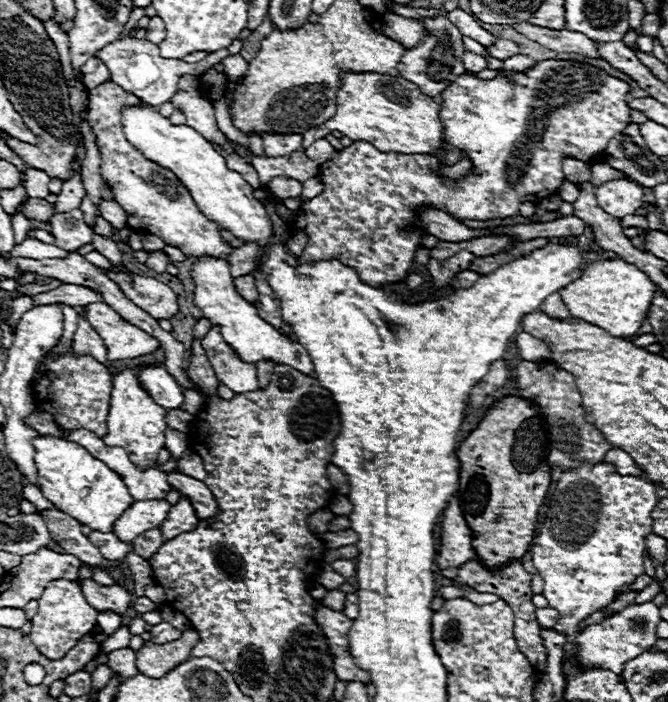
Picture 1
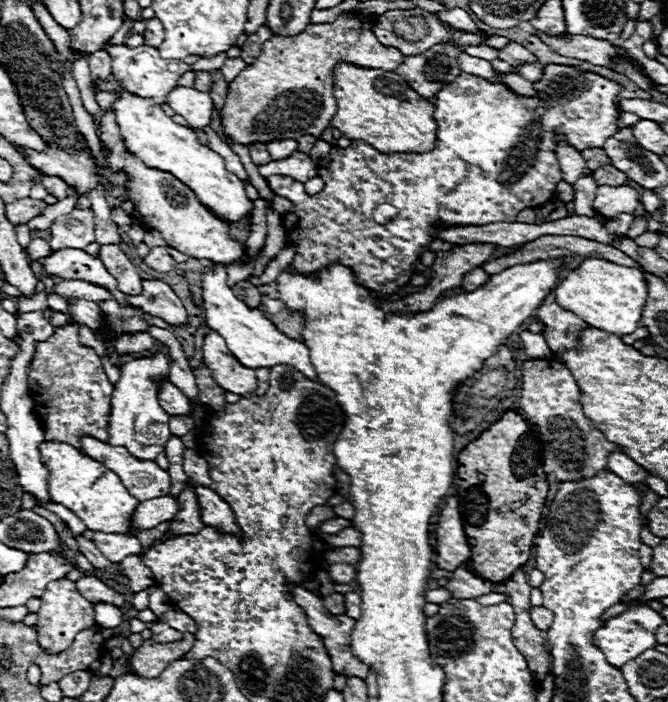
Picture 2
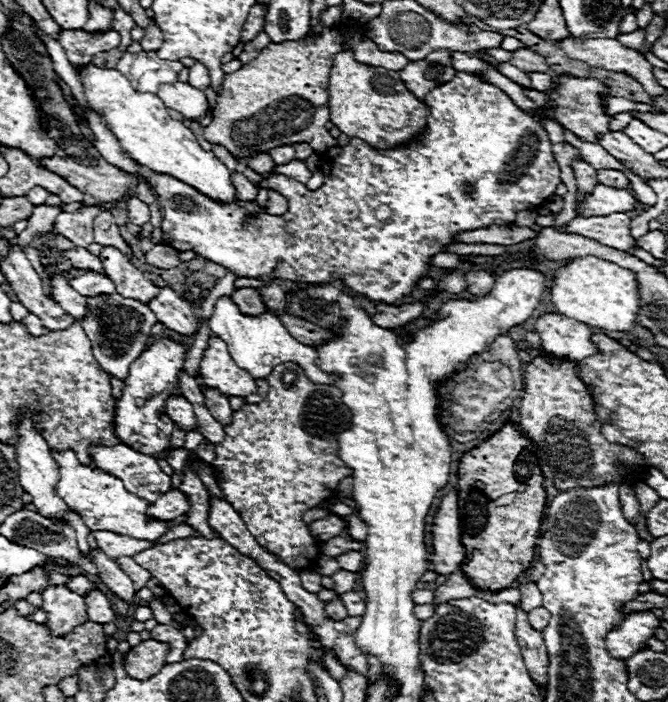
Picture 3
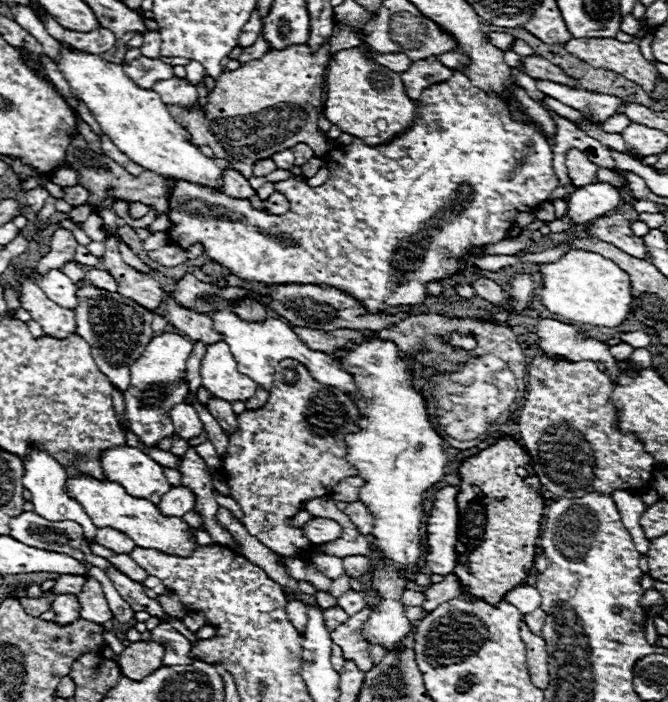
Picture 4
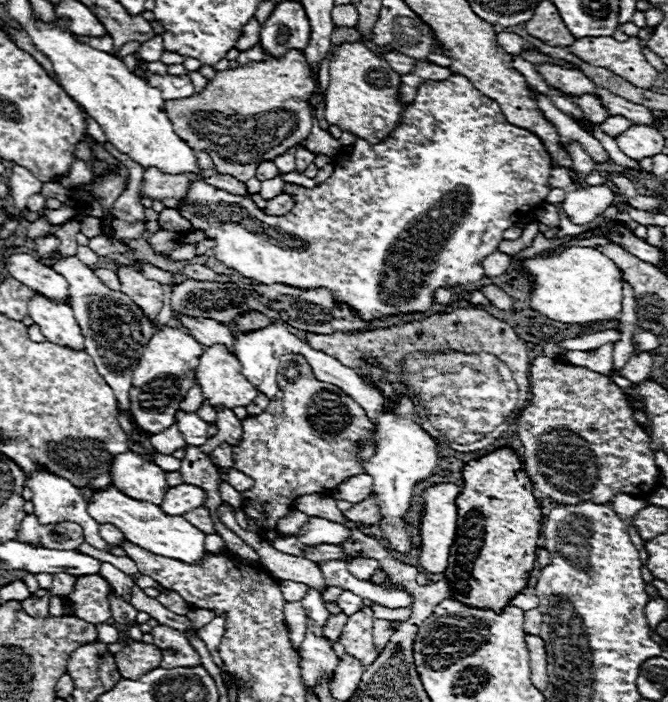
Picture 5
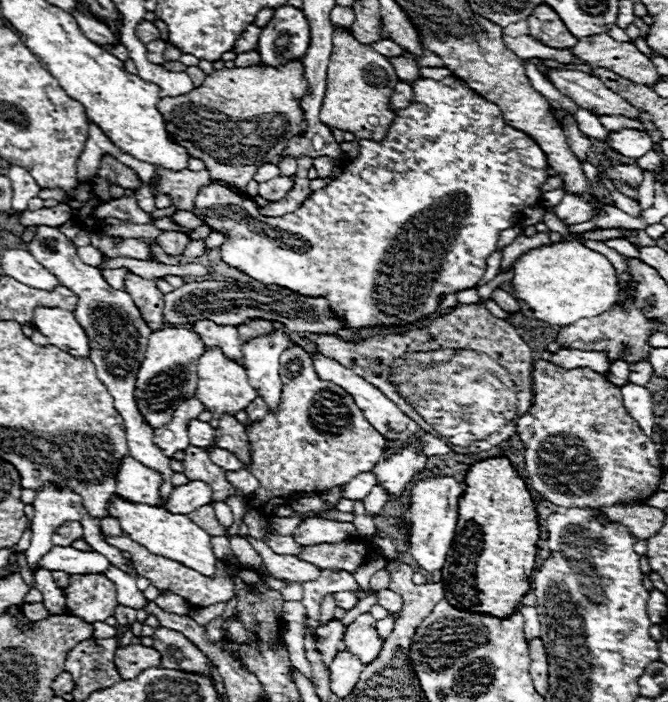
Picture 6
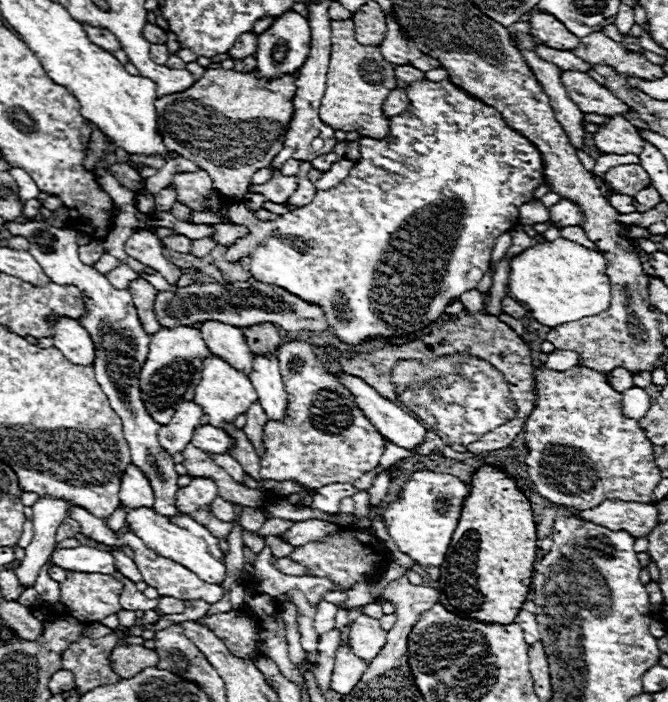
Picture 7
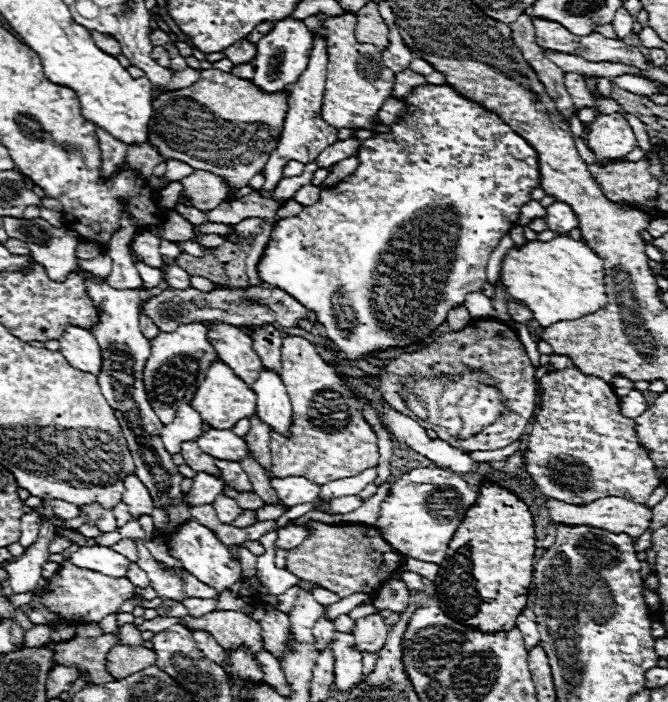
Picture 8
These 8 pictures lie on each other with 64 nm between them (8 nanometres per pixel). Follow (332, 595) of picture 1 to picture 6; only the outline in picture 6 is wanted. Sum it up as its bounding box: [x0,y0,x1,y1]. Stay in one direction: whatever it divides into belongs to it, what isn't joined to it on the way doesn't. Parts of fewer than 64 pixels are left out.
[316,620,344,666]

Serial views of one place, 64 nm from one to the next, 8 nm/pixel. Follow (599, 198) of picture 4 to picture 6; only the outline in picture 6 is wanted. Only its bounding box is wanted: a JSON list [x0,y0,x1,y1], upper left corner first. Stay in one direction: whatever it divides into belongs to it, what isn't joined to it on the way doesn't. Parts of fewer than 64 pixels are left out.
[556,192,604,224]

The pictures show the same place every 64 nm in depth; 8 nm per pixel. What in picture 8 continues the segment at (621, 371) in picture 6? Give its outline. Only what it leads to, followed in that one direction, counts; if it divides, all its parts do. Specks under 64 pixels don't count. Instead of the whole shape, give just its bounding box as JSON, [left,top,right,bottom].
[610,376,634,398]

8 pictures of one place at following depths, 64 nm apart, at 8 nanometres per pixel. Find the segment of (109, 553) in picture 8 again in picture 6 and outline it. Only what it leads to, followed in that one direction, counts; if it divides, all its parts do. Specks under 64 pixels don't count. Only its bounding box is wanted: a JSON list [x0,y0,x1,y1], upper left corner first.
[38,546,110,574]

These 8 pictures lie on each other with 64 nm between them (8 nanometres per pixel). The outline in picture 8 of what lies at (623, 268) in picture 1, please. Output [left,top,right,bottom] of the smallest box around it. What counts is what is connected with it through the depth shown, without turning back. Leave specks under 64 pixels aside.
[502,236,606,326]

